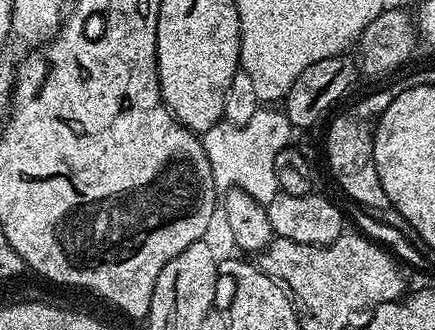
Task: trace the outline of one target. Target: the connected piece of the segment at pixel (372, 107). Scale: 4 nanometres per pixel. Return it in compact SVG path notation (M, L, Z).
M380 88L377 92L372 92L369 96L364 96L353 108L348 108L345 112L340 112L328 124L328 133L324 136L324 152L328 155L328 168L332 171L332 176L336 179L336 184L364 210L376 210L374 208L389 207L388 196L382 190L378 170L374 166L374 129L376 121L380 119L386 106L390 106L394 92L393 89Z

